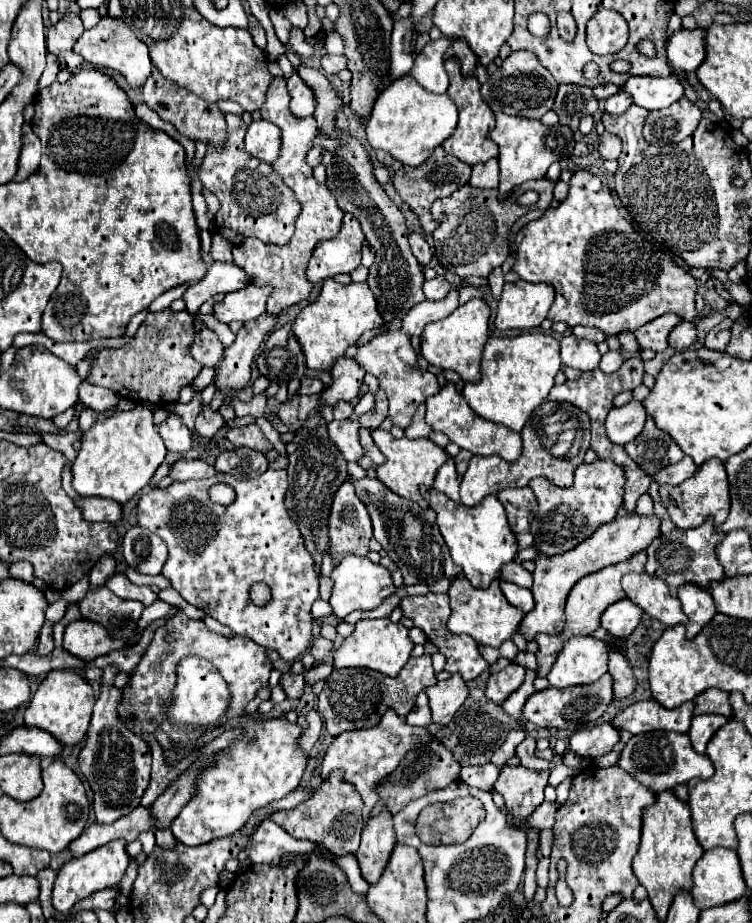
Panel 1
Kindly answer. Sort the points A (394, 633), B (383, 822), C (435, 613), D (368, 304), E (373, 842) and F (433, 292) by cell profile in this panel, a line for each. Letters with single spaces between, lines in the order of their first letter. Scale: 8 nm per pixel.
A
B E
C
D
F

